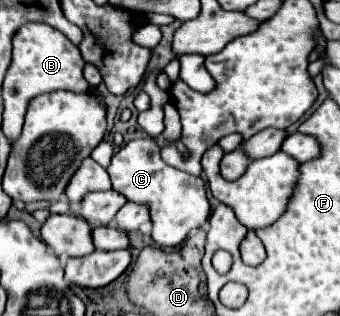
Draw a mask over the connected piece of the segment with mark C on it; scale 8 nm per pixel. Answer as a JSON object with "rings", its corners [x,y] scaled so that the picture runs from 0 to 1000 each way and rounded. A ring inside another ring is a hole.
{"rings":[[[456,437],[426,443],[385,443],[368,456],[326,506],[315,532],[332,601],[374,620],[385,639],[415,639],[444,652],[444,696],[450,696],[450,759],[468,778],[521,778],[532,772],[556,728],[585,722],[621,684],[621,646],[609,627],[603,576],[579,557],[556,557],[550,544],[515,538],[509,525],[485,519],[468,487],[468,462]]]}

